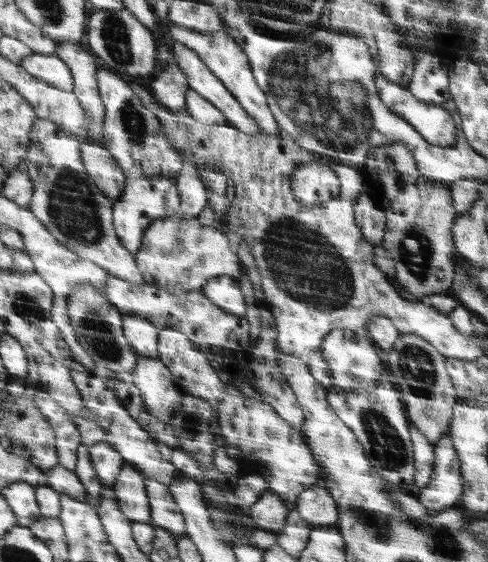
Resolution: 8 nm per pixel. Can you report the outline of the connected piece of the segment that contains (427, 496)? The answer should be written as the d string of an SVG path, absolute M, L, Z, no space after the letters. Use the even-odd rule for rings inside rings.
M450 432L434 444L435 464L430 483L415 491L417 499L428 510L448 510L459 503L462 496L460 461Z

